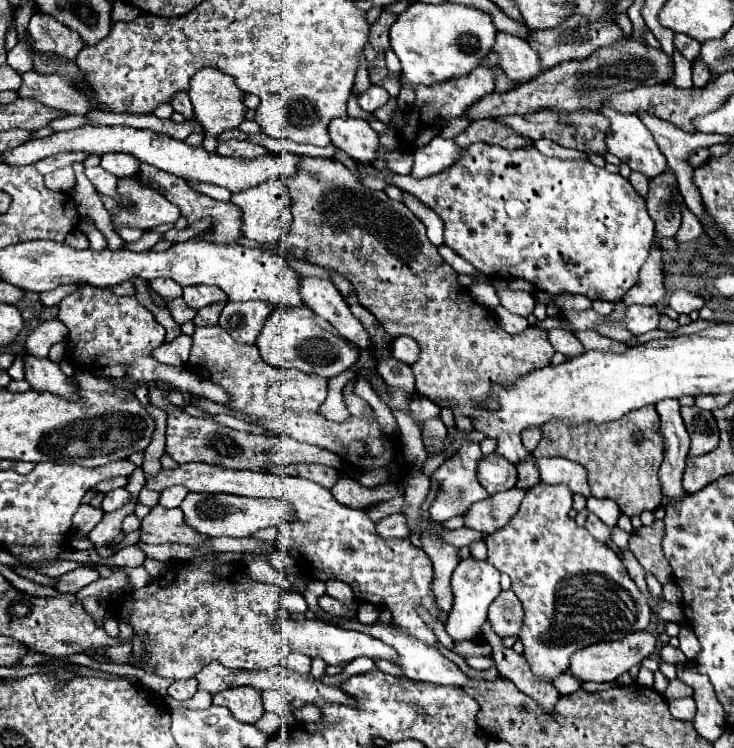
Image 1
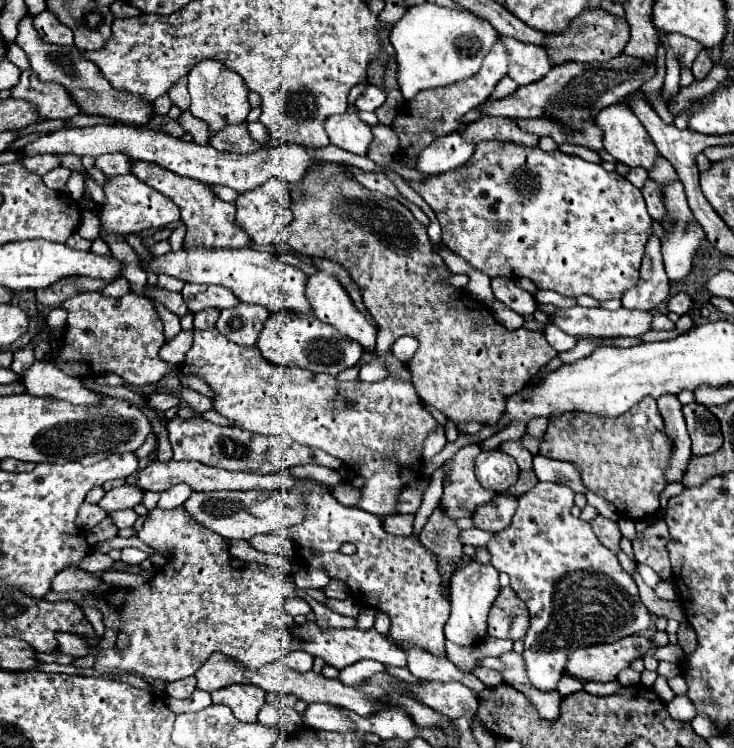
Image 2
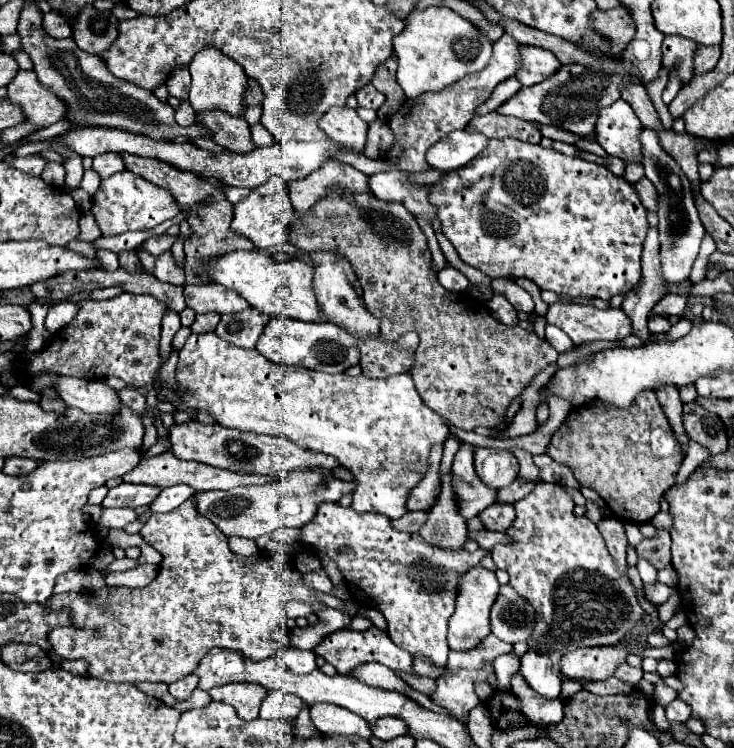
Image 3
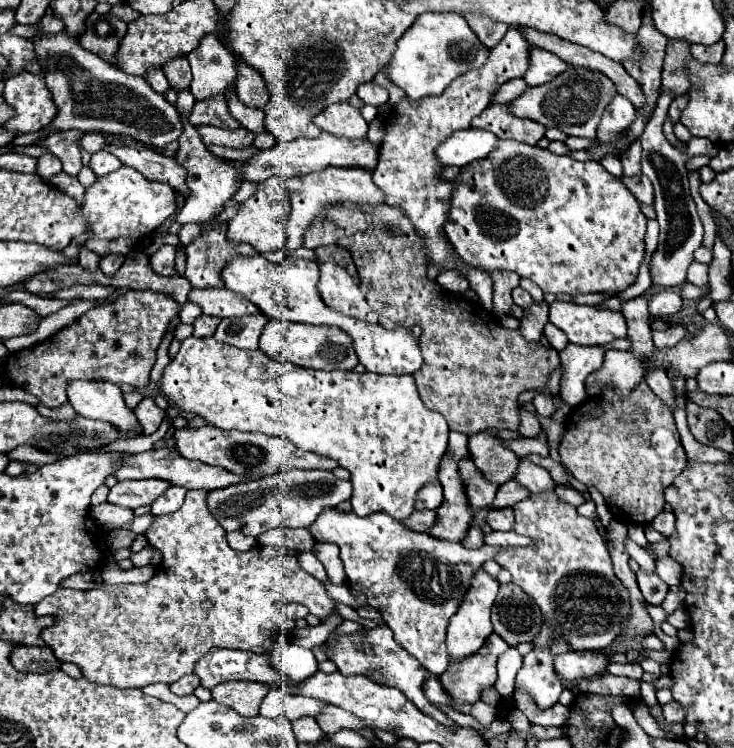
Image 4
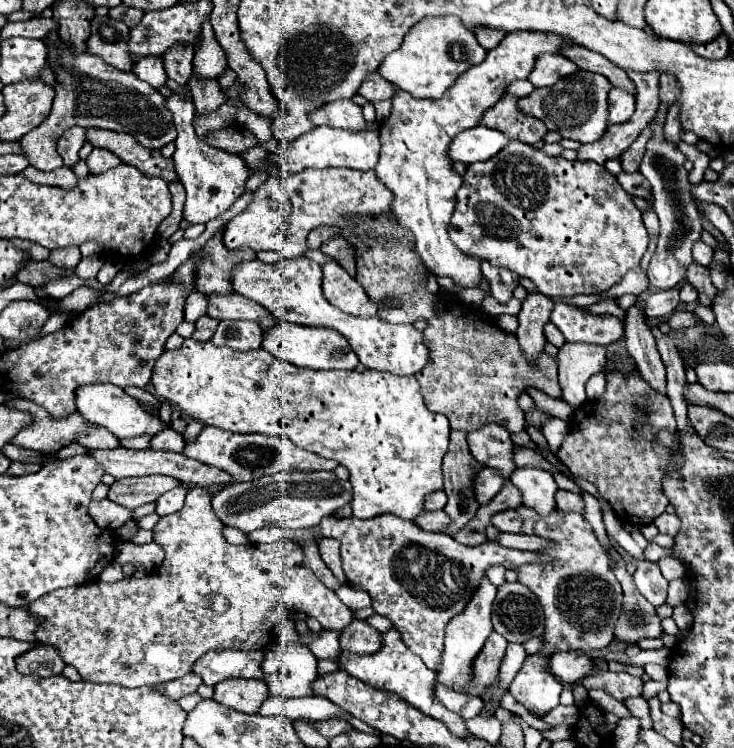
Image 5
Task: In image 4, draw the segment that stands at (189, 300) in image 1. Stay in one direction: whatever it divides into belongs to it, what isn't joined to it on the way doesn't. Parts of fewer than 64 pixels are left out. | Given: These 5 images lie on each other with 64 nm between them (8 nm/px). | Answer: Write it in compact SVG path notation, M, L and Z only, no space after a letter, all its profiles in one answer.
M206 288L206 290L192 290L188 300L200 304L202 312L216 318L240 318L248 314L260 312L250 300L244 296L228 290L228 288Z

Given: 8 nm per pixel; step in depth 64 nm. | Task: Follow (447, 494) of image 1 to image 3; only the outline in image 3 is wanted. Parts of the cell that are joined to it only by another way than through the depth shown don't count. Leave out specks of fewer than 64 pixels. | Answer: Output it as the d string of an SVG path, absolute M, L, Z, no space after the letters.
M462 444L452 462L452 484L458 496L460 514L466 518L478 516L484 508L496 502L496 490L478 480L472 464L472 448Z

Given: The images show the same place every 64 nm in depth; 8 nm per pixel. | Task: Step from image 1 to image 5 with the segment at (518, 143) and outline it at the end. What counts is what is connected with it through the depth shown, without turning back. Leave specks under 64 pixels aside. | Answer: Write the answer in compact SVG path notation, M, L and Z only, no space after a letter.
M504 96L504 100L500 98L500 104L496 104L494 108L490 108L484 114L482 124L488 128L496 128L502 130L504 134L508 134L514 140L526 142L526 144L536 144L546 136L546 128L542 120L536 120L534 116L528 116L526 112L520 112L518 108L518 96Z

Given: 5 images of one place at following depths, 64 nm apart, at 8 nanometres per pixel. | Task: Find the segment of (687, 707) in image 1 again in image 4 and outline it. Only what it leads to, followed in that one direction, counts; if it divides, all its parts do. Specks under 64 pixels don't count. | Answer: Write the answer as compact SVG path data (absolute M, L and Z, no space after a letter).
M674 700L662 706L662 714L664 714L664 718L666 718L668 722L684 722L684 710L682 710L682 706L680 706L678 702L674 702Z

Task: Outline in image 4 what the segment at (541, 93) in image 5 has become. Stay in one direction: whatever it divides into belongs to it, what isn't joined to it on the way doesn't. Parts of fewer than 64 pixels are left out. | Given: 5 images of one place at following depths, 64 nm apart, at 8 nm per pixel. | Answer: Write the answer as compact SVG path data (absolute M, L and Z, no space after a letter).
M570 68L548 84L528 88L522 96L510 102L510 108L514 116L536 120L544 124L546 128L558 128L566 136L580 136L580 138L596 140L600 116L606 110L614 94L616 94L616 88L612 80L608 80L604 74L584 70L584 68Z

